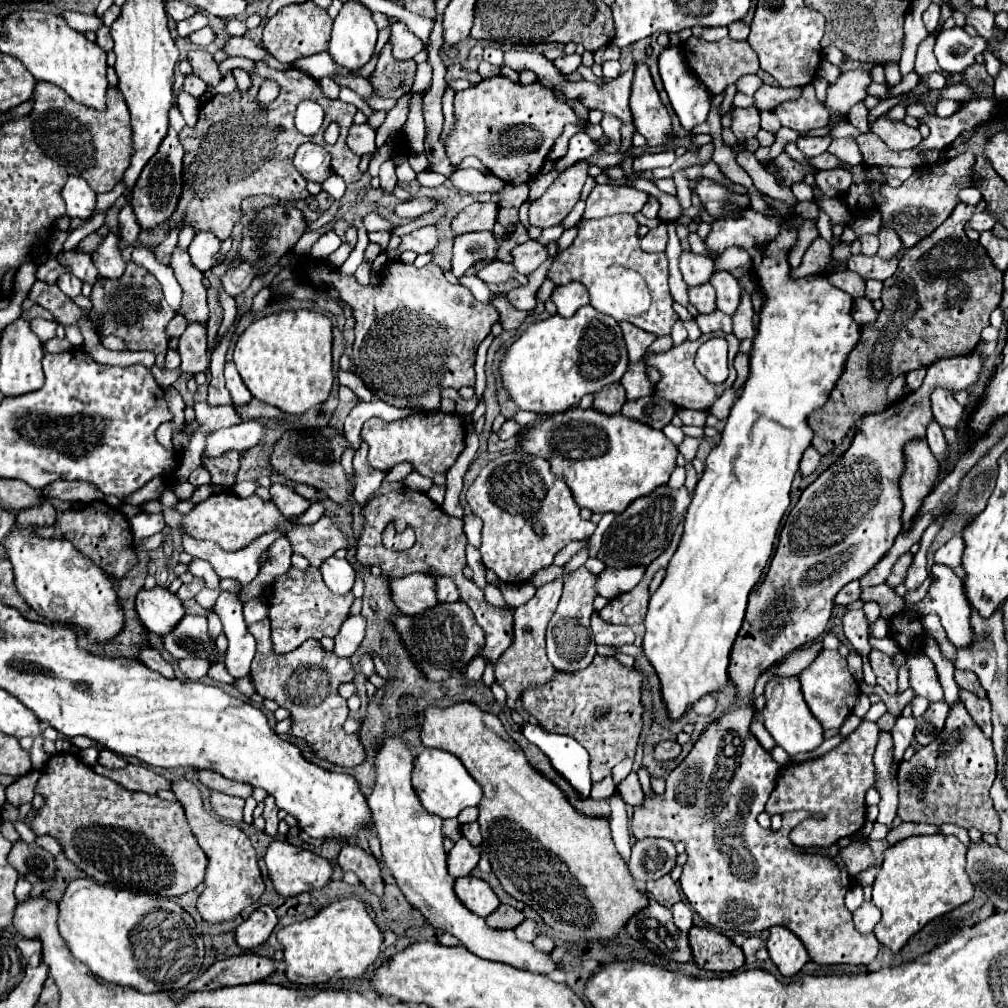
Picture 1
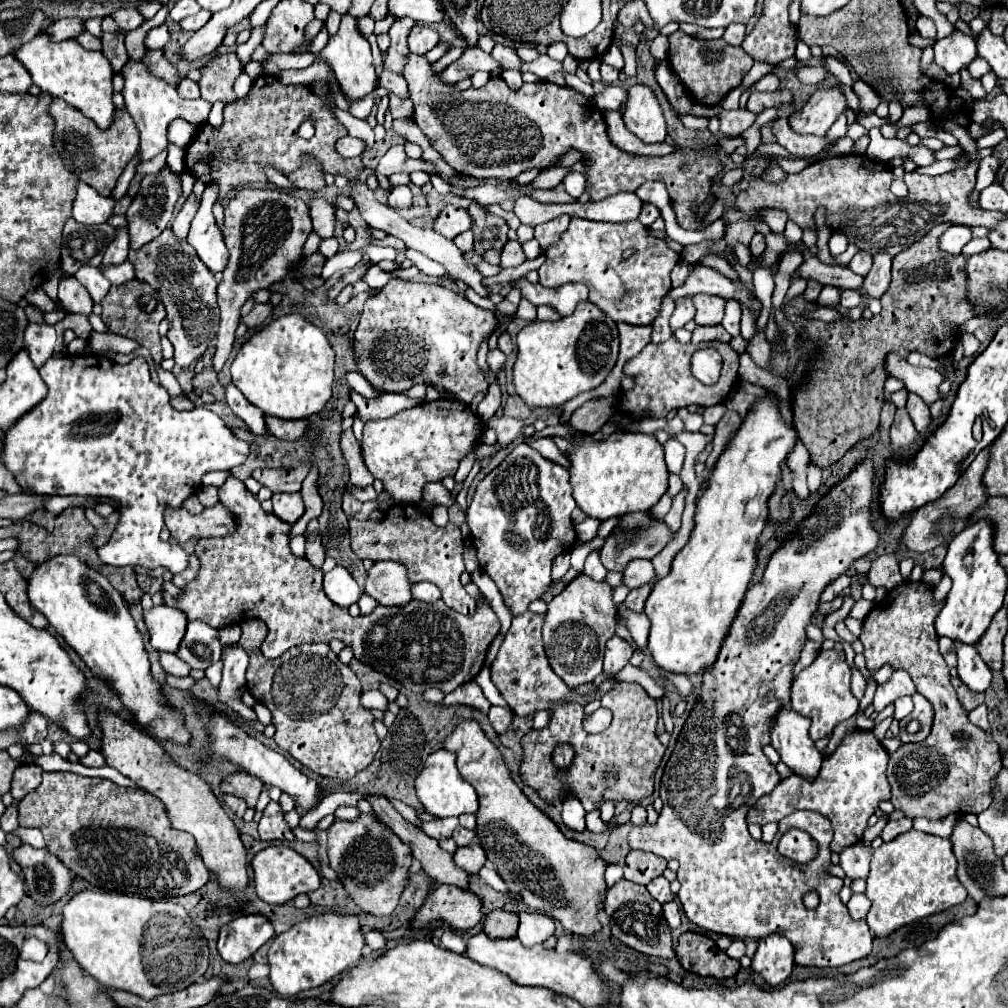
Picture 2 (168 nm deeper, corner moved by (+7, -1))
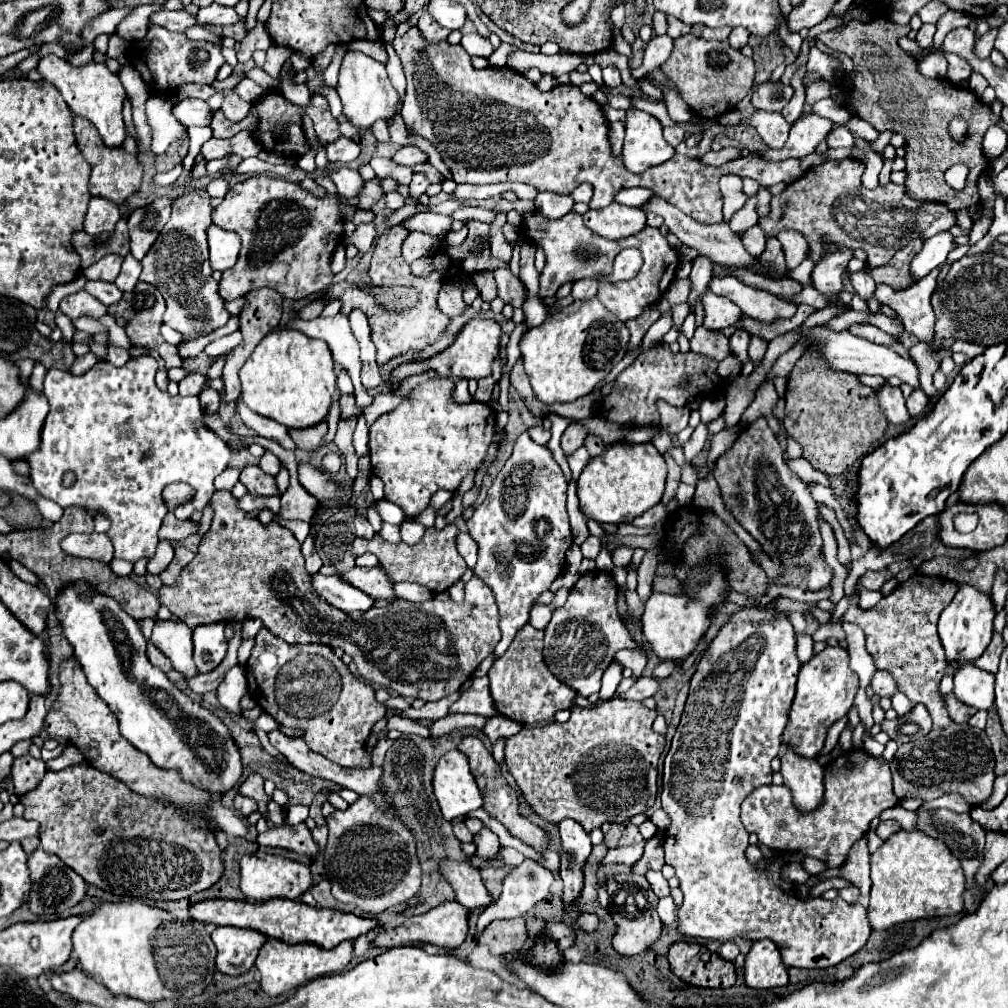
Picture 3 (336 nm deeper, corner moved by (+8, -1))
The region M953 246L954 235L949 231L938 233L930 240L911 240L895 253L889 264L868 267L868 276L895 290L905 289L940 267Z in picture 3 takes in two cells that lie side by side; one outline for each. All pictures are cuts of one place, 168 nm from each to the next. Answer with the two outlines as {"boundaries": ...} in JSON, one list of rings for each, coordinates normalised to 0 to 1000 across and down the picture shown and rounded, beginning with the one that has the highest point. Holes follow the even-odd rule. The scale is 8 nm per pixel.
{"boundaries":[[[[941,229],[931,231],[923,238],[917,238],[914,248],[906,254],[901,264],[901,276],[905,282],[922,273],[929,265],[933,265],[945,244],[946,233]]],[[[904,238],[888,251],[882,262],[875,263],[875,265],[861,265],[861,274],[873,282],[888,285],[888,288],[903,285],[905,280],[901,276],[901,264],[906,254],[914,248],[916,240],[917,238]]]]}

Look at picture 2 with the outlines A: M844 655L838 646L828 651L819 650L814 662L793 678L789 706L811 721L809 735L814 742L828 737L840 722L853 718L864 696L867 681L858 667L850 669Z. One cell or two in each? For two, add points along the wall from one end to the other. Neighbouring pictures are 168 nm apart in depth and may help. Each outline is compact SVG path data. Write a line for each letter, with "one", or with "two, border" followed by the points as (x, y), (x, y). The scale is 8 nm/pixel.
A: two, border (851, 669), (850, 690), (858, 700)

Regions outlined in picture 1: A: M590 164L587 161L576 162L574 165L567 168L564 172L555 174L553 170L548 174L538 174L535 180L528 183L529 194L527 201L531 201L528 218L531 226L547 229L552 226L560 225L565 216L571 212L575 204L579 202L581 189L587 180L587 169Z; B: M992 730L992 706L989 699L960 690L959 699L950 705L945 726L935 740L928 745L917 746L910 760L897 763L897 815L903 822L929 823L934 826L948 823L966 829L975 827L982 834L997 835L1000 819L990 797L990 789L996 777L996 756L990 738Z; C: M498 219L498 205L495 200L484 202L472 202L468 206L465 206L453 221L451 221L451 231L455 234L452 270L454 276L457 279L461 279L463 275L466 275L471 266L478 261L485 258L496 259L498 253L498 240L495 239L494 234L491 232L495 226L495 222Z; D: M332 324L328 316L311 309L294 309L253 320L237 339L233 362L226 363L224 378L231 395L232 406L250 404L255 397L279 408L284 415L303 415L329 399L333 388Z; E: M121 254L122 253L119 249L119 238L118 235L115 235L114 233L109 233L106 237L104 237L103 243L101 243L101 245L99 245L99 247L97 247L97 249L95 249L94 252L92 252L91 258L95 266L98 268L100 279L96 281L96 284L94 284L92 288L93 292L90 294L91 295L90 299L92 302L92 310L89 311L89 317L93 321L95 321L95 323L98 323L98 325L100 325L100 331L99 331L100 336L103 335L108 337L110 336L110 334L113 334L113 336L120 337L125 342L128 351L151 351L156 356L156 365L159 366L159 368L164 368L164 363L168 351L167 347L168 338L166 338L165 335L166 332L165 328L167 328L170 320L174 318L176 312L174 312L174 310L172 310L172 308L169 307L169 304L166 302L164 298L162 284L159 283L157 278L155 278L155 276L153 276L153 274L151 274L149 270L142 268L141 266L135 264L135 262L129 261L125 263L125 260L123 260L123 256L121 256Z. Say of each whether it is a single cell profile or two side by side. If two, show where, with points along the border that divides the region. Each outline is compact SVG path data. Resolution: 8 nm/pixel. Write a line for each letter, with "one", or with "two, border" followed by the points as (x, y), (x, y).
A: two, border (559, 174), (543, 193), (532, 202)
B: two, border (960, 698), (970, 717), (980, 730), (989, 737)
C: two, border (490, 231), (471, 231), (456, 236)
D: two, border (232, 363), (244, 385), (254, 396)
E: two, border (126, 263), (124, 272), (118, 278), (100, 277)

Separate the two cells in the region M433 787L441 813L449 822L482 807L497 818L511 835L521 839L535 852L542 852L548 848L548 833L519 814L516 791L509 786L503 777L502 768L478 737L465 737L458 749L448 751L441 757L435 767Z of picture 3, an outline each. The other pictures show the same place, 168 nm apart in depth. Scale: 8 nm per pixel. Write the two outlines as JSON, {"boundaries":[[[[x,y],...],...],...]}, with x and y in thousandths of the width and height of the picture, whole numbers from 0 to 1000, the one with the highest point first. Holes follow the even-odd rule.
{"boundaries":[[[[461,731],[457,735],[457,738],[454,739],[454,744],[463,749],[467,768],[479,791],[480,799],[478,802],[493,812],[507,828],[517,832],[523,839],[528,840],[531,845],[538,845],[544,841],[544,826],[533,818],[530,818],[526,813],[515,808],[514,789],[512,789],[512,785],[505,780],[499,771],[498,762],[492,757],[488,747],[481,742],[479,736],[474,731]]],[[[449,743],[434,756],[430,772],[431,789],[445,815],[479,801],[480,795],[467,768],[463,749]]]]}

